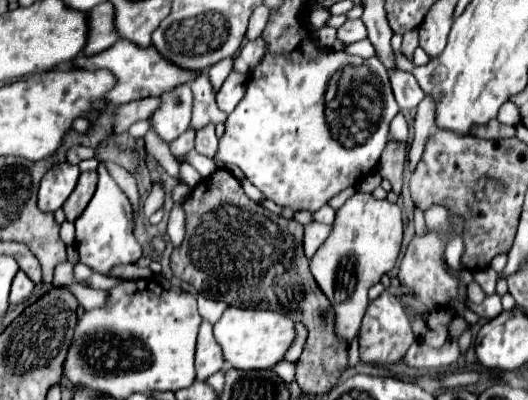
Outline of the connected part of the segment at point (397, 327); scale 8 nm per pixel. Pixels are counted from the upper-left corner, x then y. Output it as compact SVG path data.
M384 291L376 301L370 301L360 327L360 359L364 363L372 363L372 361L396 363L404 357L404 353L414 341L416 337L412 333L412 325L396 295L392 295L390 291Z

